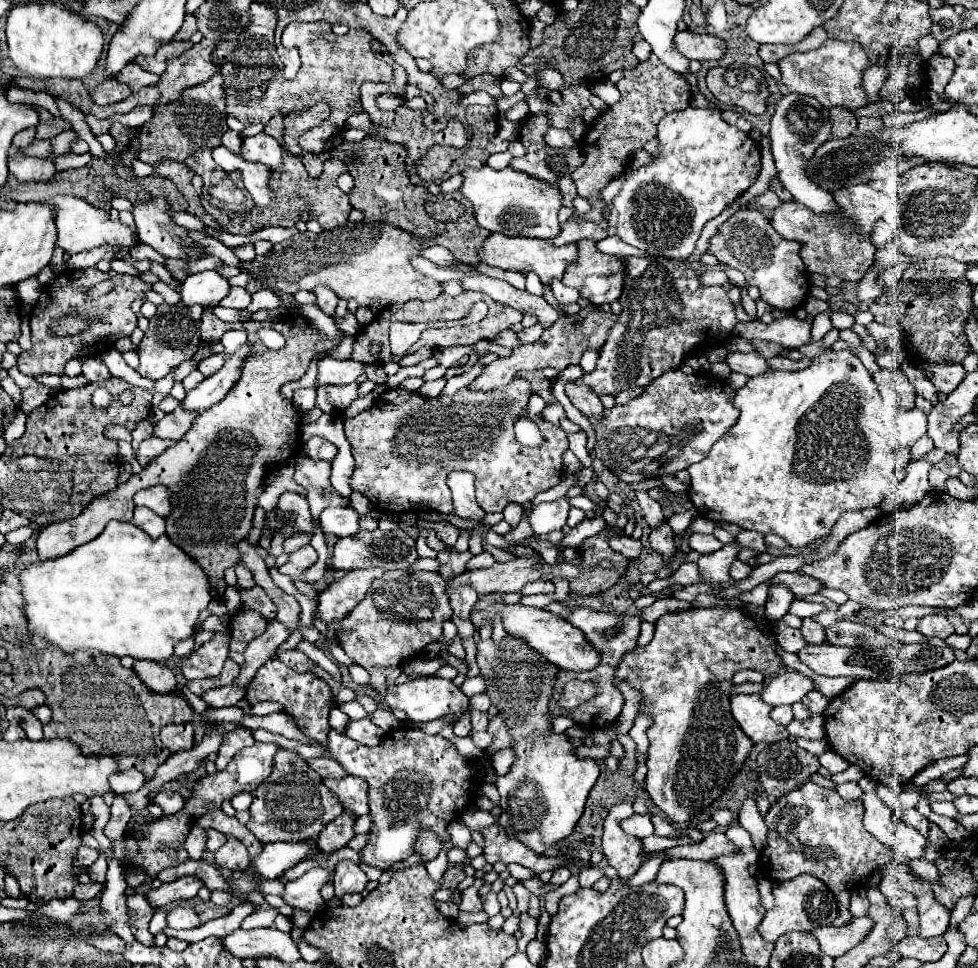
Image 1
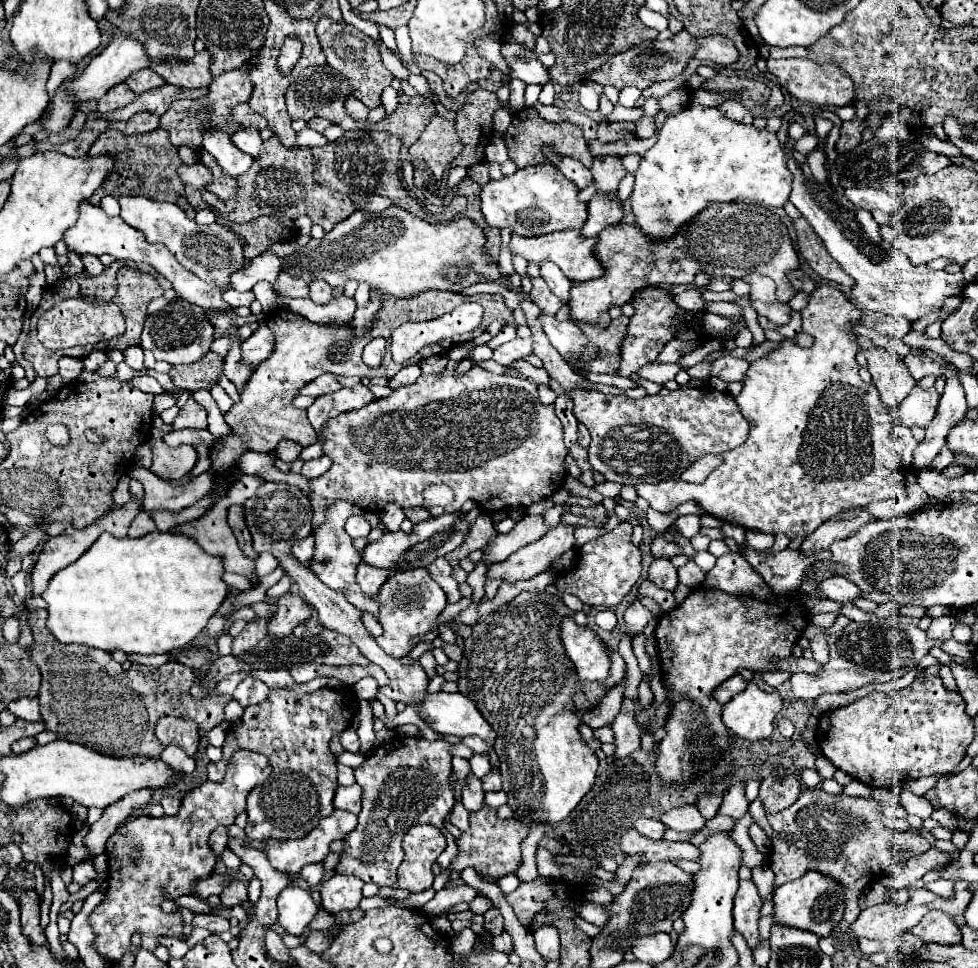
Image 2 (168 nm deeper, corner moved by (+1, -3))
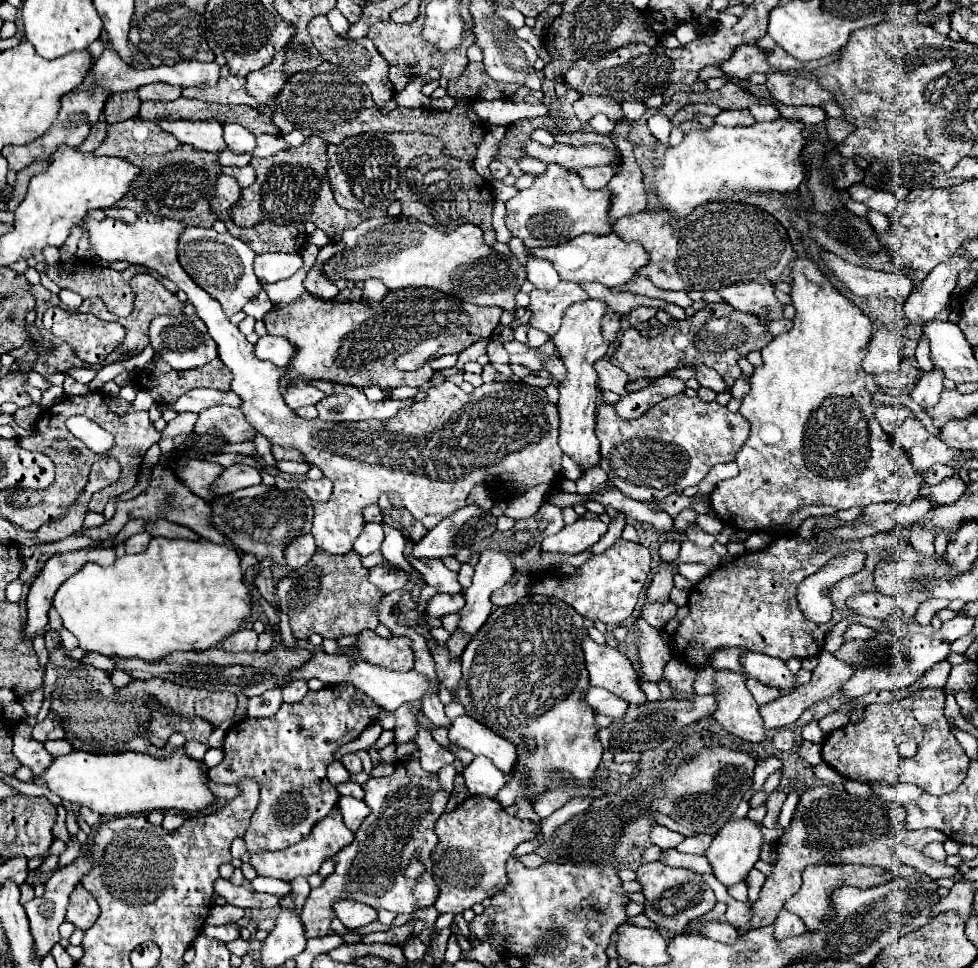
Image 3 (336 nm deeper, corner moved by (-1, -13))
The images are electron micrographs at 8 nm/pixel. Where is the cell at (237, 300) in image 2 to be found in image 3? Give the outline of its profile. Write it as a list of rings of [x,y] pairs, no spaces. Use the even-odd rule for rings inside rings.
[[[260,292],[258,296],[254,296],[254,300],[250,300],[244,308],[242,308],[248,316],[254,316],[256,320],[262,320],[270,310],[272,310],[272,302],[268,300],[266,292]]]

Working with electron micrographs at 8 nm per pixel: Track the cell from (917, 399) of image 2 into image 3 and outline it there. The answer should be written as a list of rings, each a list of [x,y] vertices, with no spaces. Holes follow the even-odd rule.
[[[934,368],[934,372],[930,374],[924,374],[920,376],[918,384],[914,386],[914,390],[910,392],[910,398],[920,404],[922,408],[930,408],[930,406],[936,406],[938,400],[940,400],[940,394],[942,394],[942,372],[938,372],[938,368]]]

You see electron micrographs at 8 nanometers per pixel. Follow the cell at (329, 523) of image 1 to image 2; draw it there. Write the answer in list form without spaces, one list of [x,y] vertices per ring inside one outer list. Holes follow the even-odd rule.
[[[352,516],[346,522],[346,532],[350,538],[366,538],[370,534],[372,526],[364,516]]]

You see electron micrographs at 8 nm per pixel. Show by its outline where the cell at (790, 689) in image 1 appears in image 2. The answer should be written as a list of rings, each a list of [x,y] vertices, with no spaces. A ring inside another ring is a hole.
[[[850,622],[842,632],[828,636],[830,660],[820,674],[792,674],[790,684],[796,698],[816,700],[820,694],[852,692],[872,682],[892,682],[908,668],[914,668],[922,656],[928,654],[936,640],[930,640],[914,624],[906,626],[882,626],[882,622]]]

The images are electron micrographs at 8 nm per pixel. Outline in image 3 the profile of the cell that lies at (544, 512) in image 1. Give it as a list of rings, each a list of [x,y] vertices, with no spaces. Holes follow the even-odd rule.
[[[490,548],[480,552],[480,560],[476,564],[476,572],[472,578],[472,586],[464,590],[466,606],[460,610],[462,620],[458,628],[462,628],[466,634],[476,634],[478,628],[486,622],[490,614],[490,594],[504,586],[510,576],[514,574],[514,562],[510,554],[518,554],[520,550],[500,550]]]

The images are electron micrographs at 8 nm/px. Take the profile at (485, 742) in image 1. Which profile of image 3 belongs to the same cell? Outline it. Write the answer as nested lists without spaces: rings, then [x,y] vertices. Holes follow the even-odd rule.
[[[448,764],[448,766],[444,766],[444,768],[438,772],[438,778],[442,780],[442,786],[444,786],[444,788],[450,788],[456,774],[458,774],[456,766],[454,766],[454,764]]]

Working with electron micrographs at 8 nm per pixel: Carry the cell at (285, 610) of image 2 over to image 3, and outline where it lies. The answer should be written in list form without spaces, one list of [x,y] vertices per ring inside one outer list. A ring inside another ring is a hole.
[[[316,550],[310,564],[278,580],[276,596],[280,598],[280,606],[292,606],[286,614],[290,616],[290,628],[296,640],[306,640],[312,634],[338,640],[348,634],[360,634],[362,630],[374,630],[378,626],[374,600],[380,600],[384,594],[372,588],[368,570],[362,566],[356,552],[336,556]]]

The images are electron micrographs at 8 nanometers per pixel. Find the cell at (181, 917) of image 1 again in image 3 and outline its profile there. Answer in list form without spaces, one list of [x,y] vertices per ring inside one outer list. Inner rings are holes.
[[[206,924],[200,934],[204,934],[204,936],[208,936],[208,938],[214,938],[214,940],[226,944],[226,942],[236,940],[236,938],[240,936],[238,930],[240,930],[240,928],[238,928],[236,924],[222,924],[222,926],[210,926],[210,924]]]

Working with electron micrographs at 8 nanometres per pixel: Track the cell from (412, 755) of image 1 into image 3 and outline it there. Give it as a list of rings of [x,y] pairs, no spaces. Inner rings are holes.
[[[398,760],[390,776],[372,776],[362,788],[366,792],[364,802],[370,808],[370,814],[360,824],[352,844],[334,856],[334,874],[330,874],[324,884],[314,888],[306,898],[302,922],[306,924],[308,938],[328,934],[330,920],[334,918],[334,900],[350,898],[396,914],[412,914],[420,908],[432,906],[438,898],[438,884],[430,872],[430,852],[438,846],[434,822],[442,816],[450,798],[450,794],[440,786],[438,774],[426,772],[418,760]],[[414,852],[422,852],[422,860],[428,864],[426,876],[422,876],[420,882],[400,876],[406,868],[406,860],[410,860]]]

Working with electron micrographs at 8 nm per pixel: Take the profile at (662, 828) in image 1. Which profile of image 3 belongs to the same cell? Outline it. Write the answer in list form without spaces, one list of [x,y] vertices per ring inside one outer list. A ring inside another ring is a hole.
[[[698,834],[698,836],[692,836],[692,838],[684,838],[684,842],[676,846],[676,850],[686,852],[686,854],[704,854],[704,850],[710,846],[710,842],[712,842],[710,836]]]

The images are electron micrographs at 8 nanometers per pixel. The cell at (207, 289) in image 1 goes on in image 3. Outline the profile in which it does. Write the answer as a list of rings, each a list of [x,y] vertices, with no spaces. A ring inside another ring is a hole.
[[[260,254],[254,260],[254,272],[260,282],[272,284],[294,276],[302,268],[300,254]]]

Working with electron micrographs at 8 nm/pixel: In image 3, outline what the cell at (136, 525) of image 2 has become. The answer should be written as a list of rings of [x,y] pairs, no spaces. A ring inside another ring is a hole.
[[[140,532],[140,534],[130,536],[130,538],[126,540],[126,552],[128,552],[128,554],[138,554],[138,552],[142,552],[142,550],[148,546],[150,538],[152,538],[152,536],[150,536],[148,532]]]

